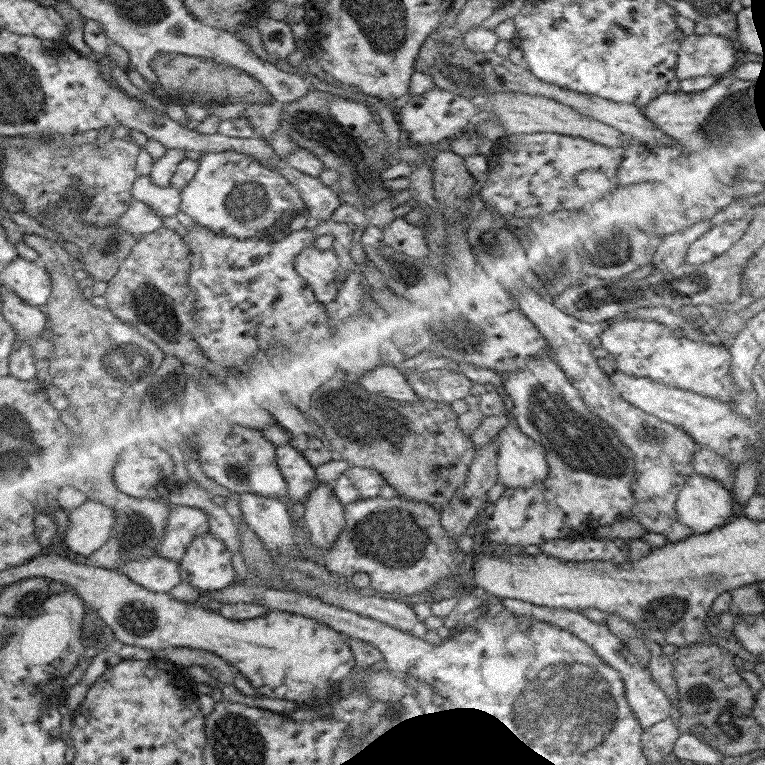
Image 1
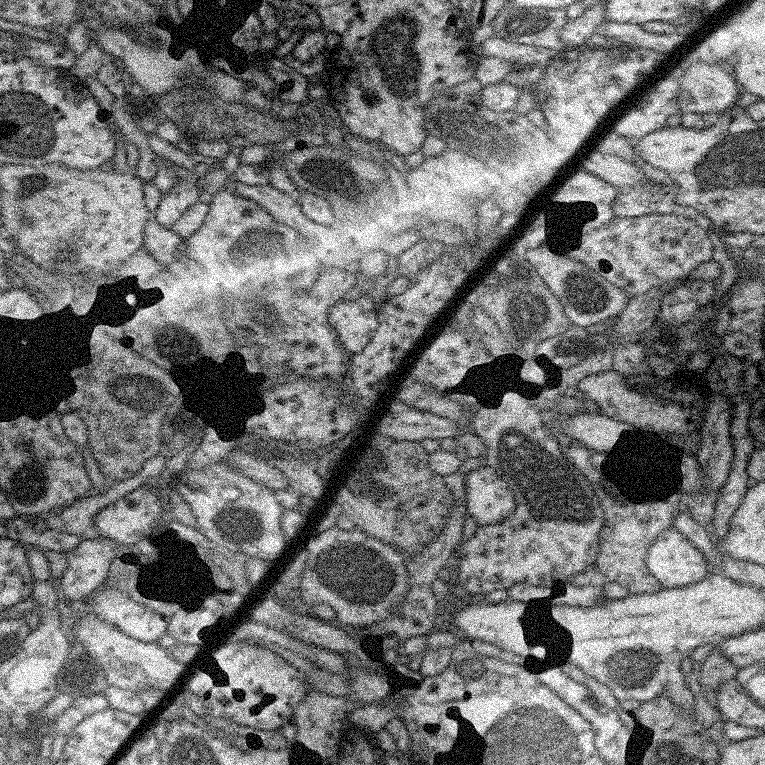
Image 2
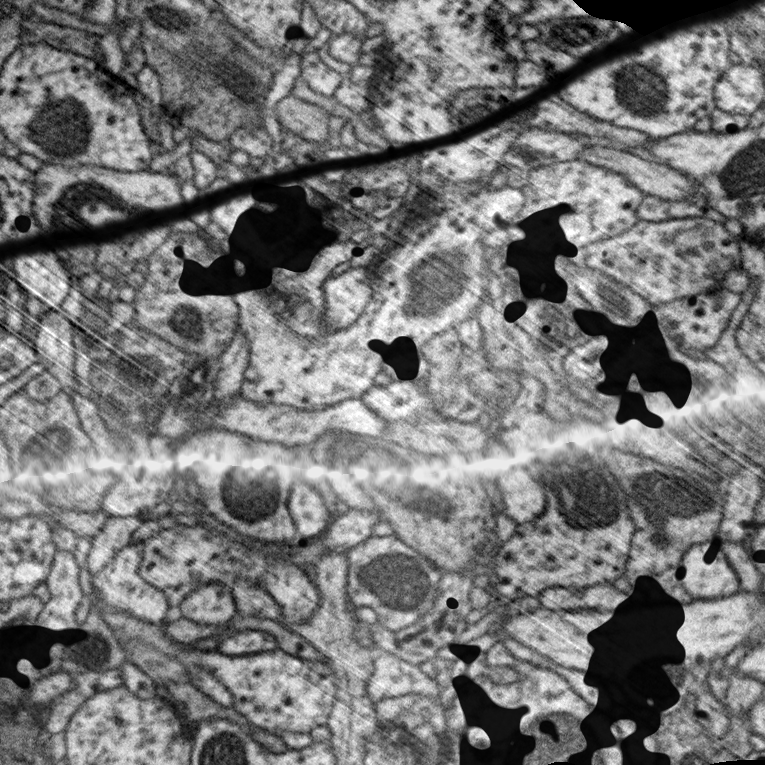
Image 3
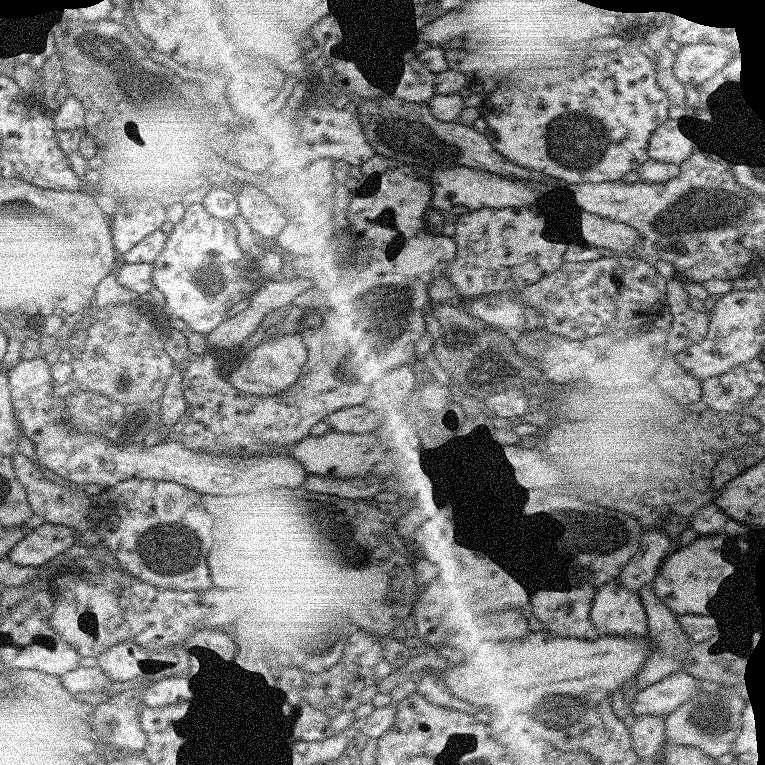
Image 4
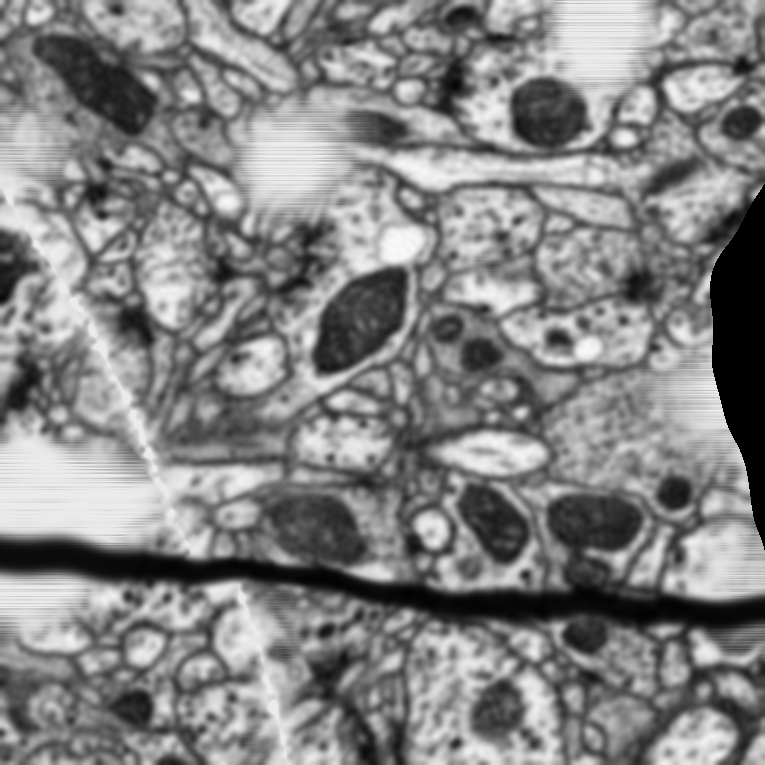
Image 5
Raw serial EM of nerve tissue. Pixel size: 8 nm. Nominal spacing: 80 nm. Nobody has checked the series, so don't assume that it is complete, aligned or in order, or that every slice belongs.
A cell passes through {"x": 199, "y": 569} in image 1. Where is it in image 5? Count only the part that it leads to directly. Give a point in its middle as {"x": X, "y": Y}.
{"x": 142, "y": 648}

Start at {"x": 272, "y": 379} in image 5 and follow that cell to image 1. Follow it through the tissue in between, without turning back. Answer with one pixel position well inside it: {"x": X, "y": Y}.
{"x": 323, "y": 270}

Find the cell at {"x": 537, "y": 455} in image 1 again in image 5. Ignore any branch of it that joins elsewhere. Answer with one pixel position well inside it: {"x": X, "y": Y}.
{"x": 432, "y": 528}

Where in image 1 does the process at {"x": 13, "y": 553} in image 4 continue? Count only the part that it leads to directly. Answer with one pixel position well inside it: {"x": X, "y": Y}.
{"x": 144, "y": 472}

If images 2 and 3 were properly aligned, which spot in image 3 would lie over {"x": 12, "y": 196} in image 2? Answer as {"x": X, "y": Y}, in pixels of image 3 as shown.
{"x": 55, "y": 204}

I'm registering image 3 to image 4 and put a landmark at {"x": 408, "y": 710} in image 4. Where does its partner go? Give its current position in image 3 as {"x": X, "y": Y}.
{"x": 494, "y": 661}

